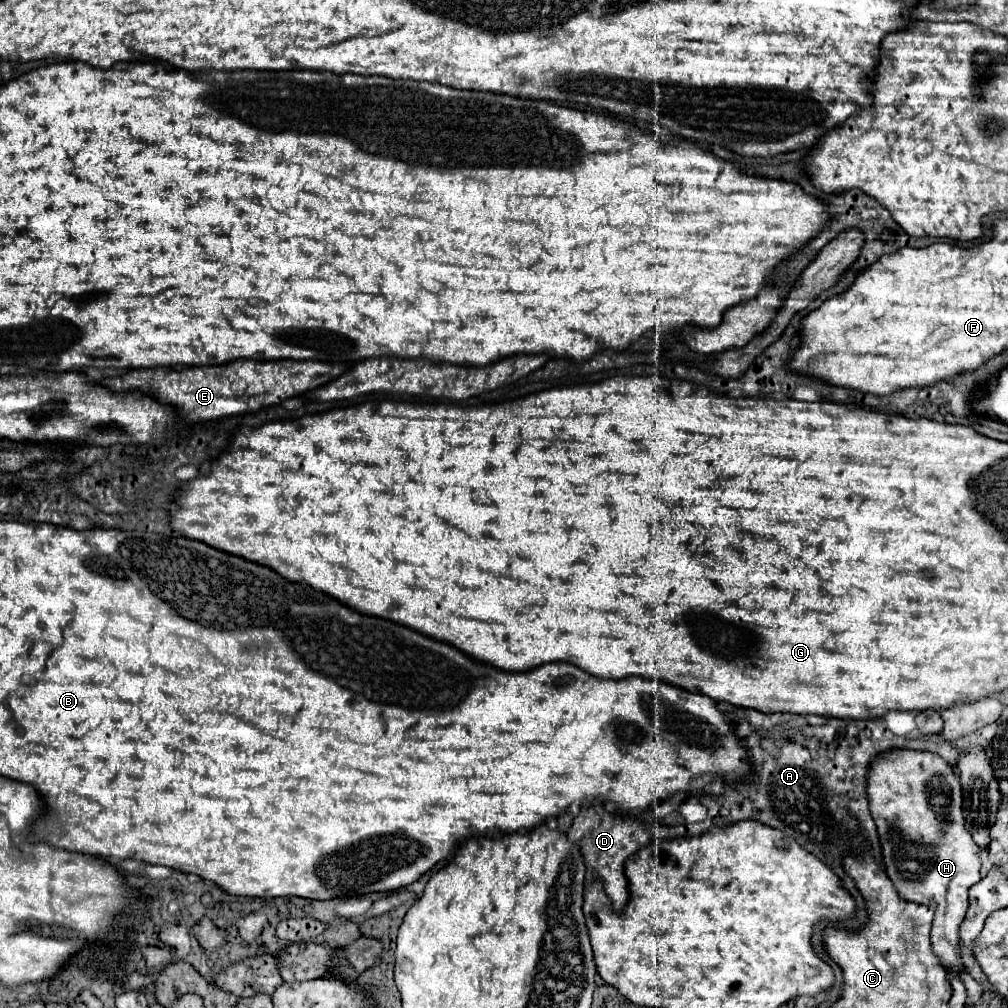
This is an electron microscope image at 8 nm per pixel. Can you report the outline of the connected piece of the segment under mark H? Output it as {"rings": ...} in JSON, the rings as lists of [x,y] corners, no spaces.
{"rings":[[[893,749],[885,751],[885,755],[877,755],[869,765],[867,773],[867,799],[873,821],[877,825],[879,843],[883,849],[883,861],[887,865],[887,875],[891,877],[899,895],[907,901],[927,903],[935,899],[935,919],[931,929],[931,945],[935,955],[941,959],[945,969],[953,967],[957,973],[961,965],[959,951],[959,927],[965,919],[965,911],[969,907],[967,891],[981,879],[981,857],[979,847],[965,829],[963,819],[963,795],[957,777],[957,767],[949,767],[941,755],[931,751],[915,751],[915,749]]]}

